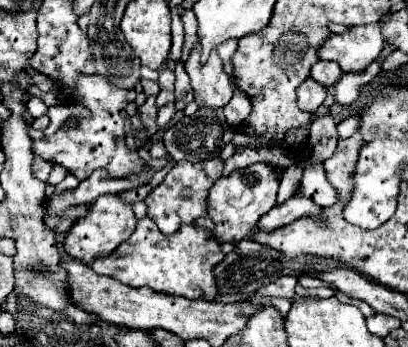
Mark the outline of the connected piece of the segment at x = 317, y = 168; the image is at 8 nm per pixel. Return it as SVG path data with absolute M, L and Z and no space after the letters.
M316 161L304 163L302 195L312 199L320 207L332 207L338 201L338 191L334 191L334 187L328 183L322 165L318 165Z

